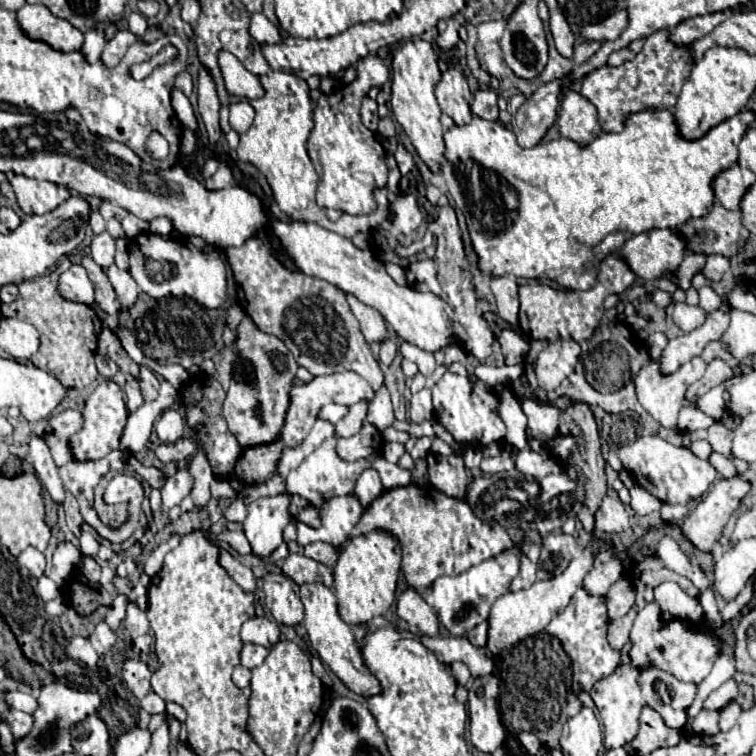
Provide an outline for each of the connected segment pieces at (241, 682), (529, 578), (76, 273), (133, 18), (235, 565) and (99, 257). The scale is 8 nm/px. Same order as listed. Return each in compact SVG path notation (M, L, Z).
M235 666L233 670L233 682L239 686L239 688L247 688L249 686L249 680L251 680L251 670L245 668L245 666Z
M523 556L521 558L521 578L515 578L511 584L511 590L521 590L521 588L529 588L535 582L535 564Z
M73 264L67 272L59 276L59 294L71 302L93 304L93 284L81 264Z
M133 12L131 16L129 16L129 30L137 36L137 38L141 38L143 34L145 34L145 30L147 30L147 22L145 22L145 16L141 16L141 14L137 14L137 12Z
M219 546L219 550L221 550L221 554L219 554L219 562L221 562L221 566L227 570L227 574L229 574L229 576L231 576L231 578L233 578L245 592L255 592L255 588L257 588L257 580L255 580L251 568L243 566L239 560L235 560L225 548Z
M107 232L97 234L93 238L93 242L91 242L91 258L103 270L107 270L113 264L113 258L115 258L115 240Z

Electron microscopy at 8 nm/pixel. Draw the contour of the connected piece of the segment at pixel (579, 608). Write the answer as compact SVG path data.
M583 588L575 592L569 606L561 614L557 614L557 618L553 618L545 630L547 630L547 634L561 640L563 650L571 658L571 668L573 668L571 686L573 686L573 692L591 690L591 686L597 680L607 678L613 674L615 668L621 662L621 650L611 648L609 642L607 642L607 608L605 608L605 600L599 598L599 596L589 596Z

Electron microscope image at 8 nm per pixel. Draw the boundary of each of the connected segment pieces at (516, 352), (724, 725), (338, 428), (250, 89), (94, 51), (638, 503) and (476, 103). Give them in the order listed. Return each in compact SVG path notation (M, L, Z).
M503 330L499 336L499 344L501 344L501 352L505 356L505 364L513 366L513 364L523 364L527 352L529 352L529 342L513 332L513 330Z
M731 702L727 708L723 708L721 710L721 722L719 722L719 726L721 726L721 730L729 730L731 726L735 726L735 722L737 722L737 716L739 716L739 706L735 704L735 702Z
M369 402L353 404L353 406L349 408L349 412L335 424L335 436L337 436L337 438L349 438L349 436L357 434L357 432L361 430L361 426L363 426L367 408L369 408Z
M221 50L221 54L219 54L219 70L223 76L225 88L231 96L255 100L265 94L259 78L255 74L251 74L249 70L245 70L245 66L233 54L229 54L225 50Z
M89 30L85 34L85 42L81 46L81 54L85 54L87 62L97 62L105 48L105 32L103 30Z
M633 486L631 490L631 502L629 502L629 506L633 508L633 512L635 514L639 514L639 516L645 516L645 514L651 514L651 512L657 512L659 508L661 508L661 500L657 500L655 496L651 496L645 488L641 488L641 486Z
M477 90L475 98L471 102L471 110L475 116L483 120L497 120L497 94L493 90Z

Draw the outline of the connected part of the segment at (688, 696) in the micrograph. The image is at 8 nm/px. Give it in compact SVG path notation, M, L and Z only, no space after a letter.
M653 666L641 672L639 684L647 706L657 710L669 728L681 730L687 722L687 708L695 698L697 684L681 682Z

